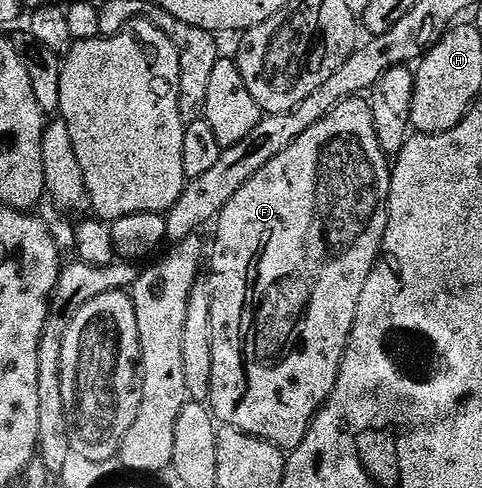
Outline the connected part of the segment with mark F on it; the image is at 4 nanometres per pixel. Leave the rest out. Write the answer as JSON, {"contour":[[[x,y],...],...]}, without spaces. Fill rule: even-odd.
{"contour":[[[355,96],[348,100],[344,100],[336,108],[332,108],[332,112],[328,112],[328,116],[324,116],[324,120],[312,124],[312,128],[308,128],[308,132],[304,132],[304,136],[296,136],[296,140],[292,140],[292,144],[288,144],[288,148],[284,148],[284,152],[280,152],[280,156],[268,160],[268,164],[264,164],[264,168],[260,168],[260,172],[256,172],[256,176],[252,176],[252,180],[248,180],[248,184],[244,184],[244,188],[240,188],[240,192],[236,192],[236,196],[232,196],[232,200],[228,200],[226,207],[218,214],[216,219],[218,231],[214,234],[214,251],[212,251],[211,254],[209,251],[208,254],[208,270],[211,270],[211,272],[214,273],[211,278],[208,278],[210,299],[212,300],[212,388],[210,389],[210,400],[208,405],[215,419],[217,419],[221,425],[240,428],[252,436],[263,438],[272,444],[276,444],[284,452],[296,449],[304,440],[304,436],[308,432],[308,428],[313,424],[319,408],[328,400],[332,388],[336,388],[340,364],[344,360],[344,352],[346,351],[348,340],[350,339],[352,324],[356,320],[356,304],[360,304],[360,292],[364,292],[364,283],[368,281],[368,276],[372,272],[372,268],[378,262],[378,255],[382,253],[384,232],[388,228],[388,220],[390,219],[391,169],[392,166],[388,161],[388,155],[380,148],[380,140],[378,139],[378,133],[376,132],[374,117],[370,111],[369,101],[367,101],[365,97]]]}

